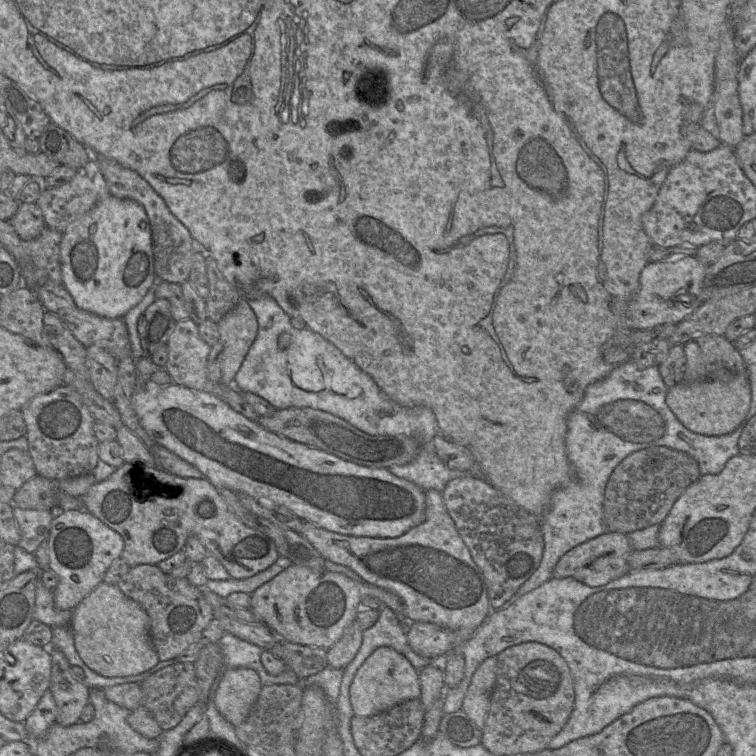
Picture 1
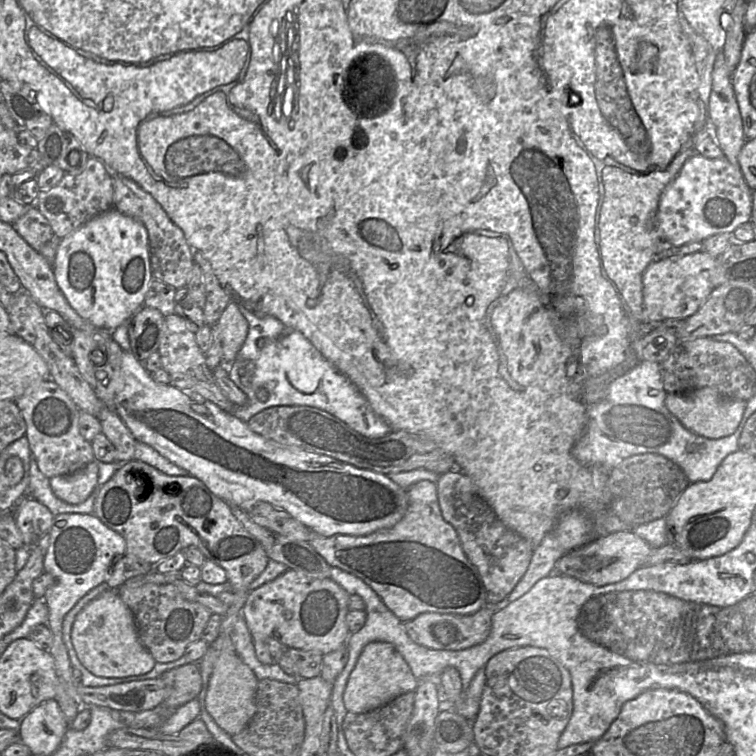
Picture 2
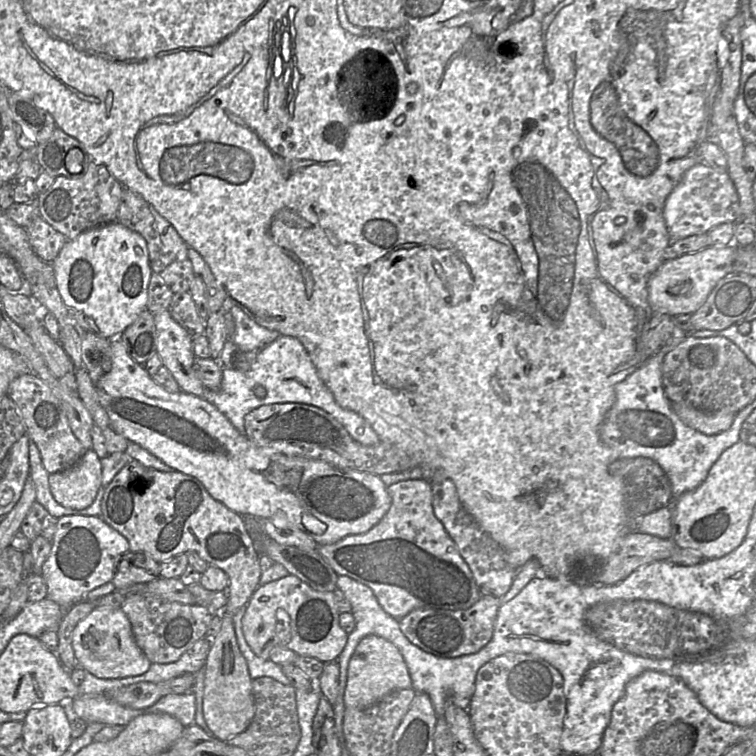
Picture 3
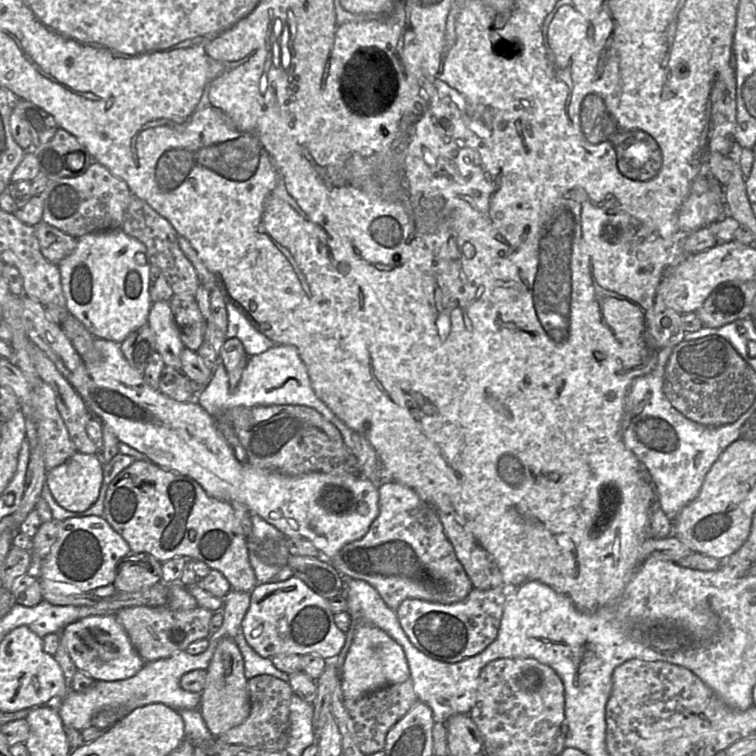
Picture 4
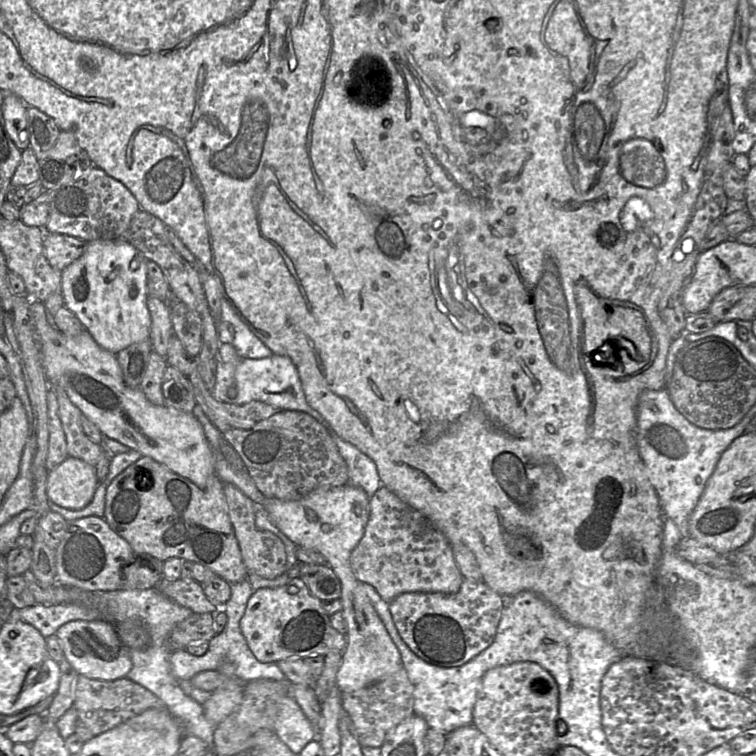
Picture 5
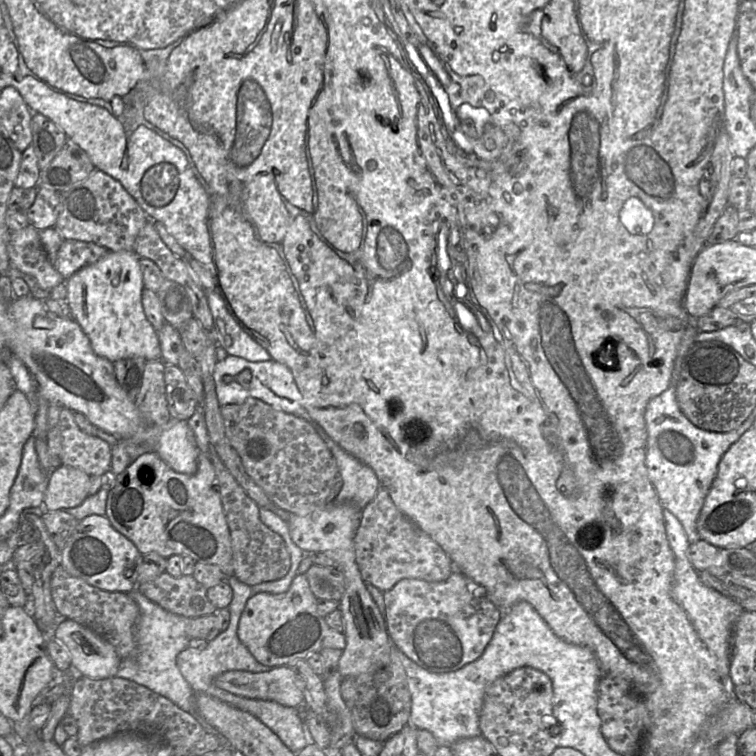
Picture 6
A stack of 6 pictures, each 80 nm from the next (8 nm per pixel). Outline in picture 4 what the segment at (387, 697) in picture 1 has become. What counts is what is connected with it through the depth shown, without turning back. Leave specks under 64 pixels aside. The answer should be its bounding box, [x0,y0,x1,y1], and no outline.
[341,625,410,699]

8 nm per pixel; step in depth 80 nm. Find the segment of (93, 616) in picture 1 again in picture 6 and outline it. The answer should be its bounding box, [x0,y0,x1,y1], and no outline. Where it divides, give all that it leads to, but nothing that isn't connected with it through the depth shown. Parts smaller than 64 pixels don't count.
[53,621,122,678]

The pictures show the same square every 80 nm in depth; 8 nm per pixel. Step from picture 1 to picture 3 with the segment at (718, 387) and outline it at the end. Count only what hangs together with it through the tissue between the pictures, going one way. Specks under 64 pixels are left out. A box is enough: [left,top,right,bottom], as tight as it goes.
[670,403,736,435]

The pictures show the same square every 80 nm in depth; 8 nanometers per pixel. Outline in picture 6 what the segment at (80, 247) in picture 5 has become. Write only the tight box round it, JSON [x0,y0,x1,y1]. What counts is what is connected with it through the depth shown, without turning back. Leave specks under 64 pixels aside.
[54,239,109,280]

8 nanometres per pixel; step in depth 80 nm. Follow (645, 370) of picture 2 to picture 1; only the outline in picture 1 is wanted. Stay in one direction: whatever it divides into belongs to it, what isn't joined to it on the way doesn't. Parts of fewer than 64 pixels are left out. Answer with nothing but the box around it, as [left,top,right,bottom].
[566,361,748,504]

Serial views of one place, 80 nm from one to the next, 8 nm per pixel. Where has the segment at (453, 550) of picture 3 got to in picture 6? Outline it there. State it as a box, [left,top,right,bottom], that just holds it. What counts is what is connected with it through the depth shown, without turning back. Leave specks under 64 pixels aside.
[354,489,455,593]

